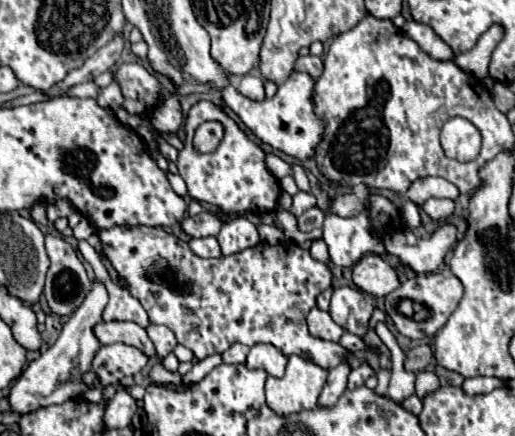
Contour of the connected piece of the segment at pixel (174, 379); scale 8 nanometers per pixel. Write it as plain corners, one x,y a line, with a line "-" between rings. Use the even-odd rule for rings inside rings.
158,362
152,370
150,370
150,382
162,382
162,384
178,384
182,378
180,378
180,374
176,372
176,374
172,374
172,372
168,372
164,366
162,366
162,362

